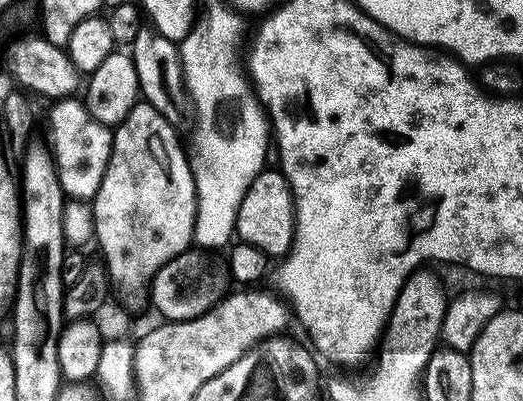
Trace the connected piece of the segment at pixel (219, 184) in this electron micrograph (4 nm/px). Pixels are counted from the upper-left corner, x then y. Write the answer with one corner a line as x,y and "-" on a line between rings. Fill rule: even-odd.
209,19
203,24
200,22
179,43
187,99
190,104
193,102
193,151
191,147
187,155
197,194
193,237
198,244
205,247
225,242
228,244
234,238
239,205
255,177
266,166
265,150
268,147
270,150
271,147
271,123
261,100
257,98
246,68
241,68
241,55
237,52
240,47
241,39
233,32
233,23
229,19

